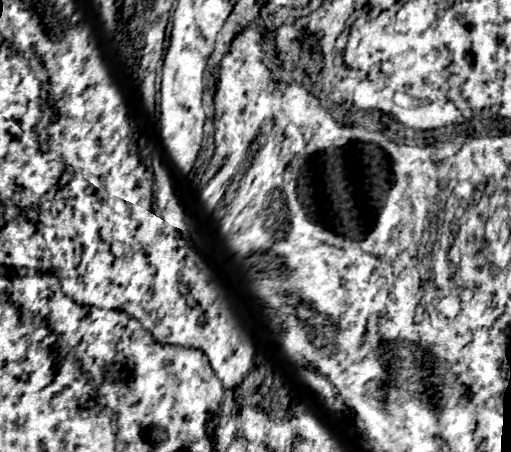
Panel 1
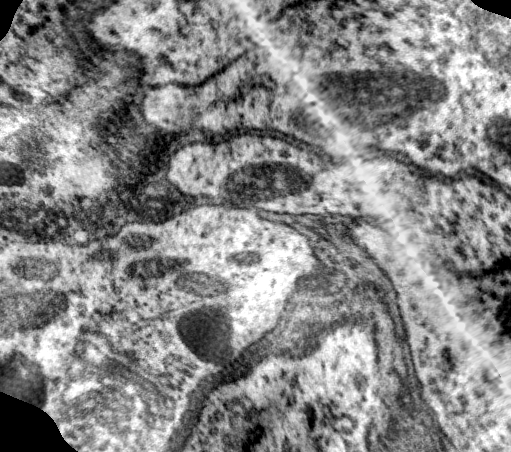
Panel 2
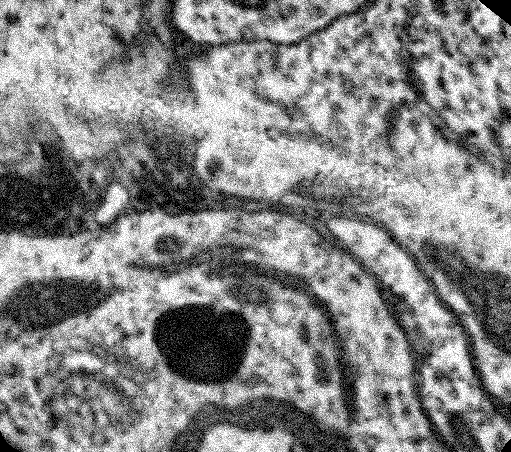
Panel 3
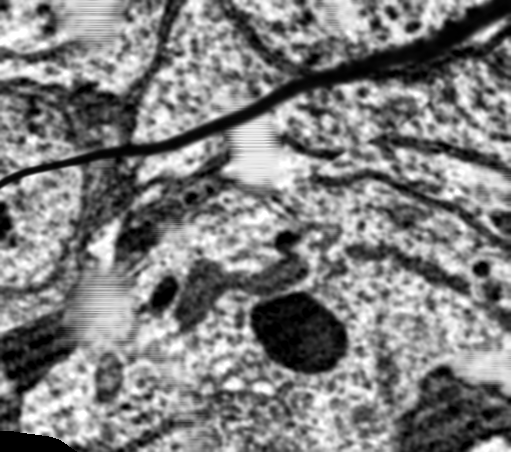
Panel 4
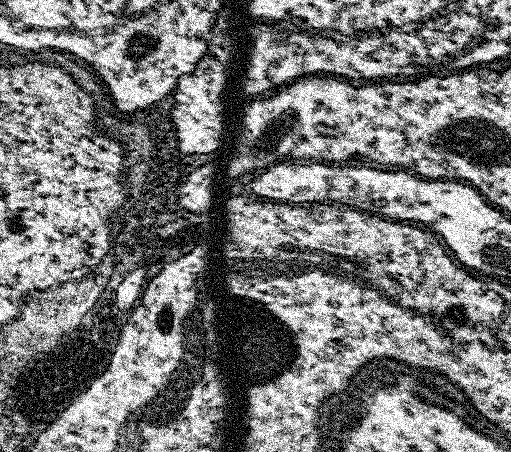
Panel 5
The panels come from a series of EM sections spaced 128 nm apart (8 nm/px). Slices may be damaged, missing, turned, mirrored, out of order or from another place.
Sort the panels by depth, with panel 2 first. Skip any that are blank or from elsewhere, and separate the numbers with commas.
2, 1, 3, 5, 4

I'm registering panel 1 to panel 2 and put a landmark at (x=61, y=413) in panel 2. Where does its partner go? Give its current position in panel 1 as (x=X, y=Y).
(x=504, y=285)

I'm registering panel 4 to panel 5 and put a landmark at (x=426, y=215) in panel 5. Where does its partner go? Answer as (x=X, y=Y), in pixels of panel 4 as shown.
(x=461, y=197)

